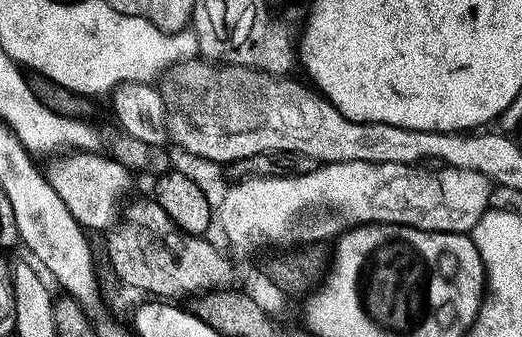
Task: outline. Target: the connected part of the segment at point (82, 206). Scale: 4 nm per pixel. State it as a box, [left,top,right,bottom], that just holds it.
[44,151,134,231]

